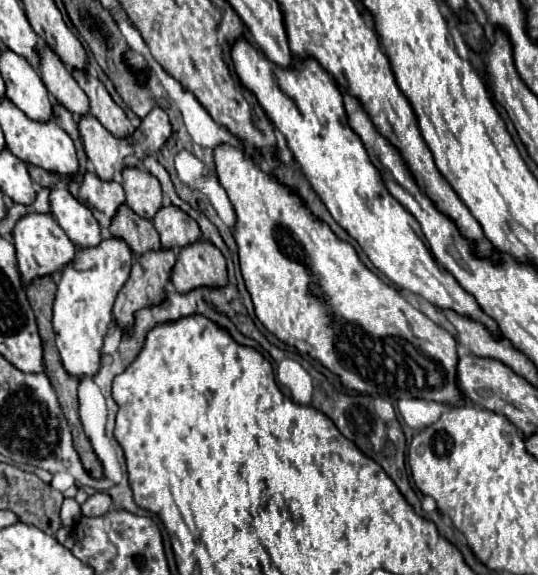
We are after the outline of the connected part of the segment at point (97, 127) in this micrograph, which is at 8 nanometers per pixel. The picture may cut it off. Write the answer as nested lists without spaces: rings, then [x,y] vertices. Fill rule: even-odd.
[[[152,109],[140,123],[140,127],[128,135],[128,137],[114,137],[96,117],[92,115],[82,115],[80,121],[78,121],[78,129],[80,129],[80,137],[82,137],[82,143],[84,143],[84,151],[86,151],[86,157],[90,161],[90,167],[96,171],[96,175],[100,179],[106,179],[110,181],[114,171],[122,171],[126,167],[132,167],[132,165],[138,165],[146,155],[154,155],[158,153],[158,149],[166,143],[166,139],[170,137],[172,133],[172,127],[170,127],[170,121],[168,121],[168,115],[162,111],[162,109]]]

